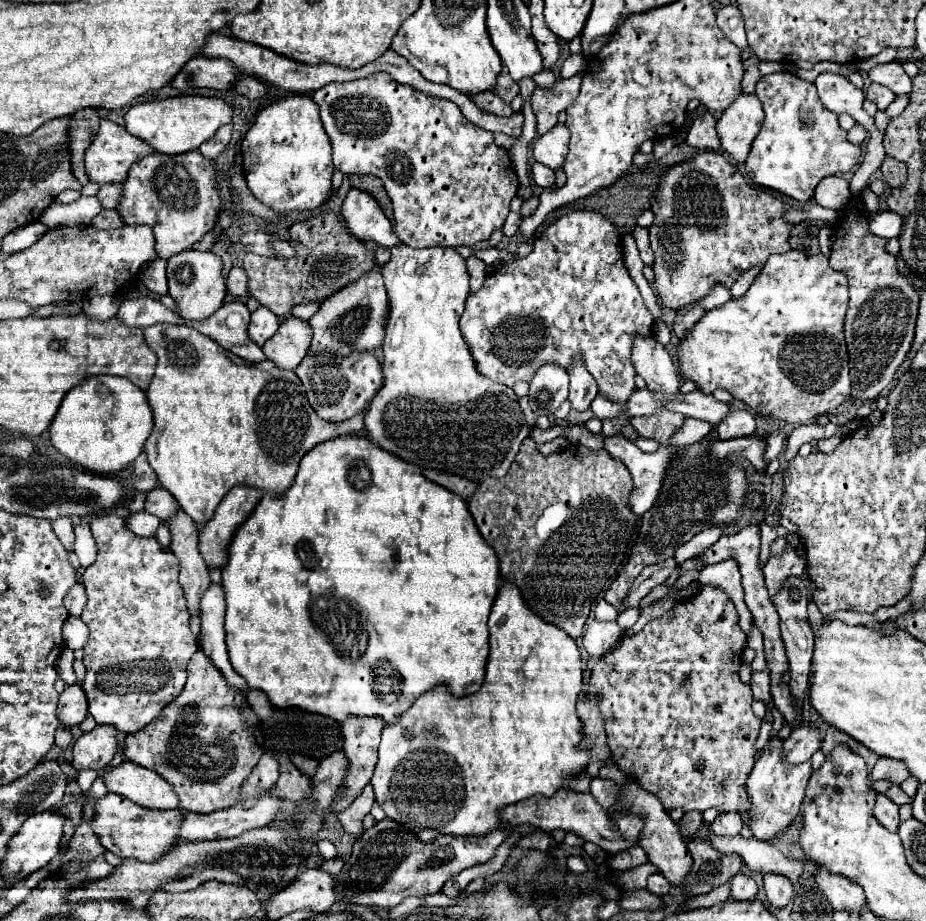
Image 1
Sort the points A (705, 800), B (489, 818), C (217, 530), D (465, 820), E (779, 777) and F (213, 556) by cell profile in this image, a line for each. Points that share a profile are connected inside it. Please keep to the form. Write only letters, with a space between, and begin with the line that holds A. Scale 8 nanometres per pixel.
A
B D
C F
E

